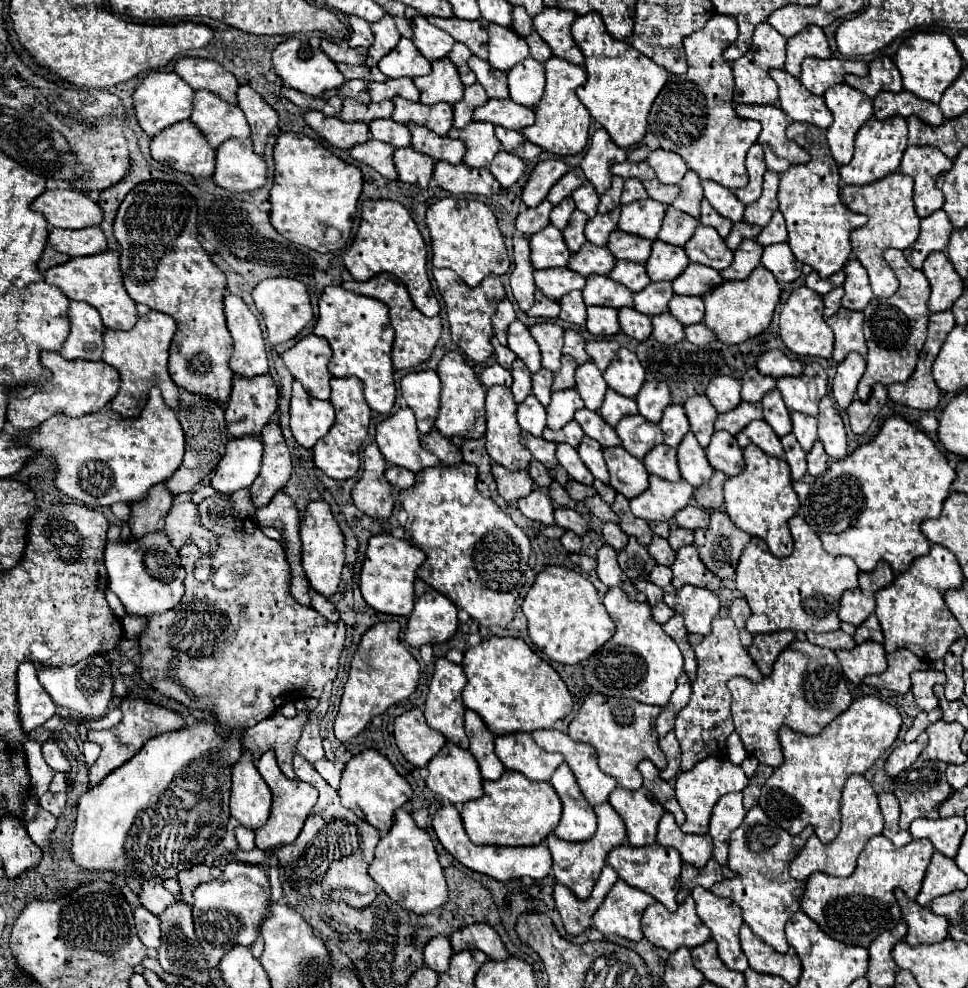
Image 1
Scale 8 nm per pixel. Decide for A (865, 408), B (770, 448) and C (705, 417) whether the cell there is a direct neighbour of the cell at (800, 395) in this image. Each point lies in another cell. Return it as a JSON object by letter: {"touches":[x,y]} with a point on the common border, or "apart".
{"A":"apart","B":"apart","C":"apart"}

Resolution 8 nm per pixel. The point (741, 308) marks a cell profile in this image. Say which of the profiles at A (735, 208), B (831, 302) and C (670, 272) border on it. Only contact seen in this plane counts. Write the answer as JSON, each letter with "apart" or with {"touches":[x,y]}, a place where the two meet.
{"A":"apart","B":"apart","C":"apart"}

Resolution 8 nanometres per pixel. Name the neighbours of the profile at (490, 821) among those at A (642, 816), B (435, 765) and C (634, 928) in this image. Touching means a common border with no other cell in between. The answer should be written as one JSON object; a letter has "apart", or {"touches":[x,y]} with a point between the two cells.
{"A":"apart","B":{"touches":[475,798]},"C":"apart"}

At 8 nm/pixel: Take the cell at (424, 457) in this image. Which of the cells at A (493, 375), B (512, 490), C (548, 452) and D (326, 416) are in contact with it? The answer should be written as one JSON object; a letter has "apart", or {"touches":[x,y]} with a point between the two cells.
{"A":"apart","B":"apart","C":"apart","D":"apart"}

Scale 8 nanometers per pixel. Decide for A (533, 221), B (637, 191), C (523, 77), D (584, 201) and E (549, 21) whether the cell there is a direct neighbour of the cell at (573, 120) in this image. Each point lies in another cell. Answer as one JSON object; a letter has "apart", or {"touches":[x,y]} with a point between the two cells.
{"A":"apart","B":"apart","C":{"touches":[544,86]},"D":"apart","E":{"touches":[567,60]}}

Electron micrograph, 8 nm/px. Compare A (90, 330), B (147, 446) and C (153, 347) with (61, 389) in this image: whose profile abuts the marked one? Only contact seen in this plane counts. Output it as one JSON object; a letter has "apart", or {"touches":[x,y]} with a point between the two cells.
{"A":{"touches":[78,359]},"B":{"touches":[67,415]},"C":{"touches":[118,376]}}

